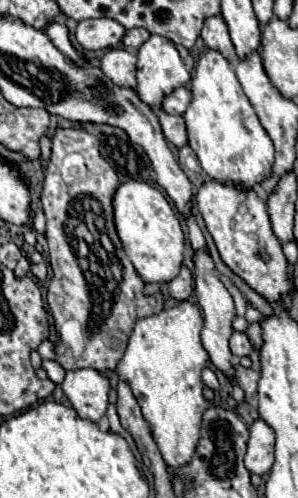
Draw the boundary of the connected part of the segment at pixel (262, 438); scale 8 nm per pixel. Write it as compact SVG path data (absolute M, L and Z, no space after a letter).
M261 418L255 420L249 428L249 442L245 454L245 468L253 474L267 474L273 466L273 444L275 432Z

